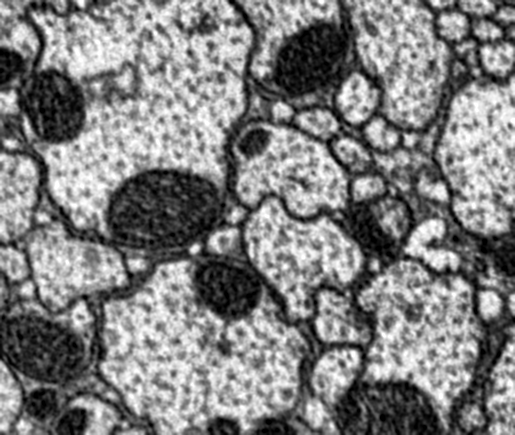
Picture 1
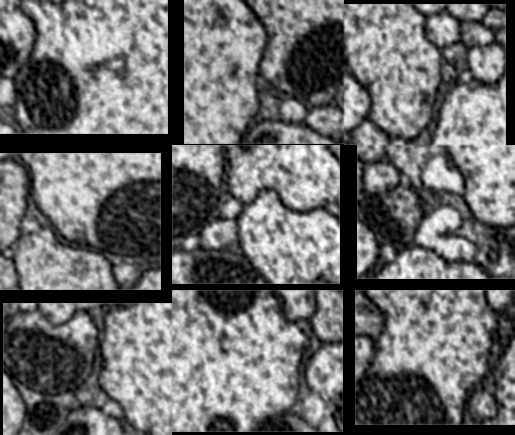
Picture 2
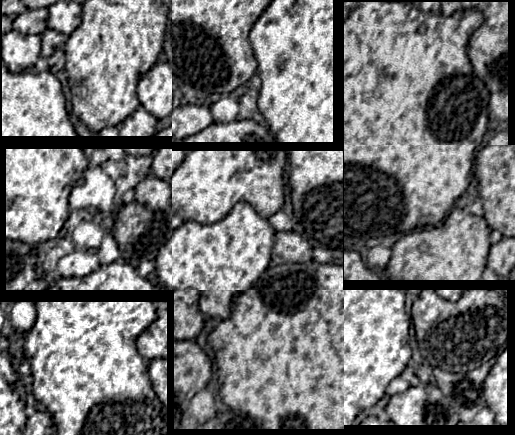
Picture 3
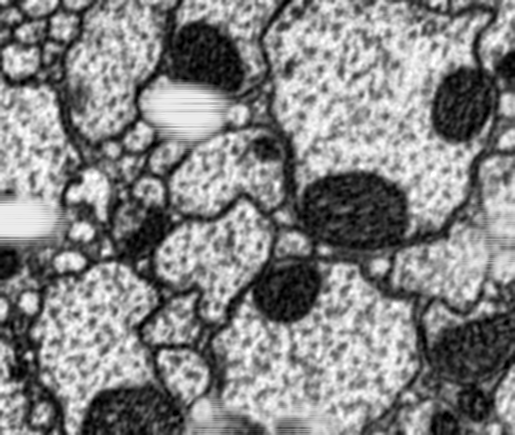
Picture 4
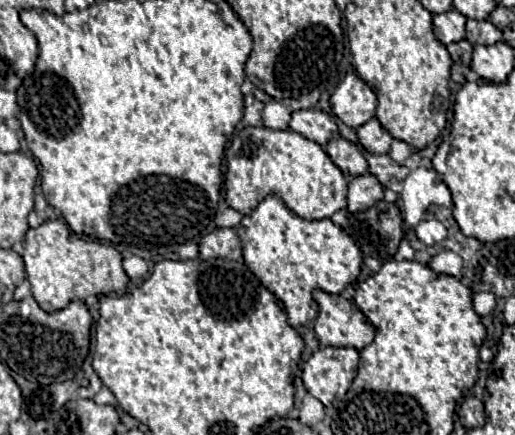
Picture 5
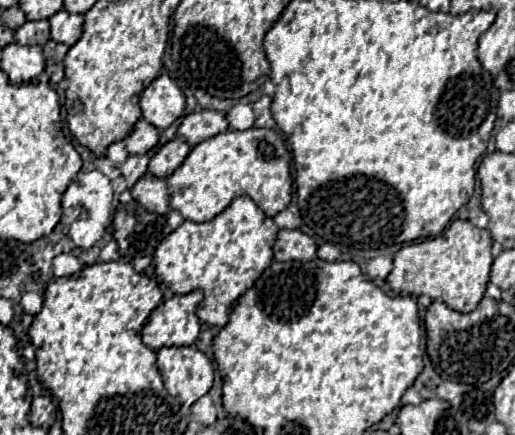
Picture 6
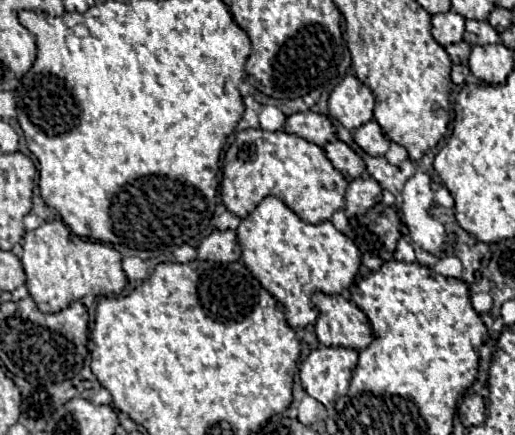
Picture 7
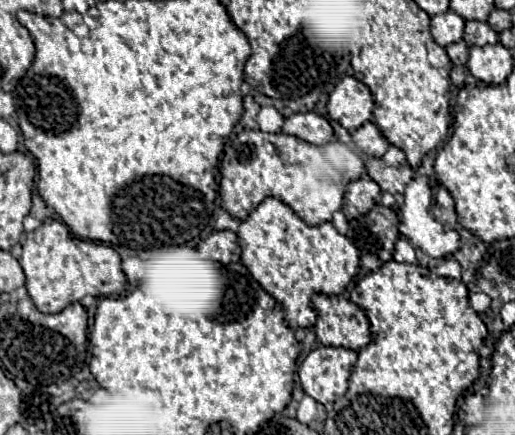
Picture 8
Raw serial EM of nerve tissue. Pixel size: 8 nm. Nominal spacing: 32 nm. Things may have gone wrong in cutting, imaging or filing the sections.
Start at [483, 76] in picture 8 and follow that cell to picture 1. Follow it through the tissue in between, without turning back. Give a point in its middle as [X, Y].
[499, 60]

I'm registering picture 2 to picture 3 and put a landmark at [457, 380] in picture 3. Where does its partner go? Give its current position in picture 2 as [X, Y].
[51, 403]

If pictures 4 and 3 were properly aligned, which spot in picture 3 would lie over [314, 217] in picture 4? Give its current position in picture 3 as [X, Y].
[313, 223]

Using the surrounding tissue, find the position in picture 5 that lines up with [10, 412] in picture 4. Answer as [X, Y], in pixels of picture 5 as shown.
[504, 412]

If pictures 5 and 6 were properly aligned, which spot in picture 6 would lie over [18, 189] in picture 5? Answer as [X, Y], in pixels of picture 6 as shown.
[496, 189]

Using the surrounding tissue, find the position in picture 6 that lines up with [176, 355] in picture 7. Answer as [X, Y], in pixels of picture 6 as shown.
[338, 355]

